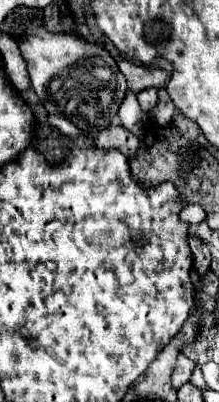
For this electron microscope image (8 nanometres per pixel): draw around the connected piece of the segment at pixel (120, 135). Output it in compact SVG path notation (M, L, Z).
M112 121L106 129L102 129L98 133L98 139L96 139L98 141L98 147L100 149L120 149L124 155L126 153L132 155L132 153L136 153L138 147L132 147L132 151L130 151L126 133L130 133L126 127L122 127L118 121Z

